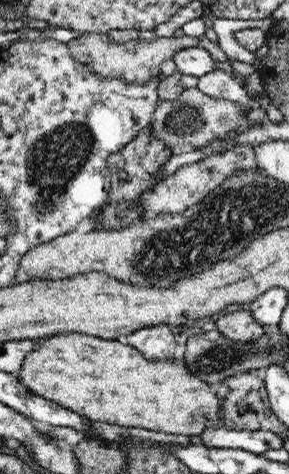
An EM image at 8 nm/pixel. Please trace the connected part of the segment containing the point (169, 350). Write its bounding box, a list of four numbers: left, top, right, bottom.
[126,324,177,361]

